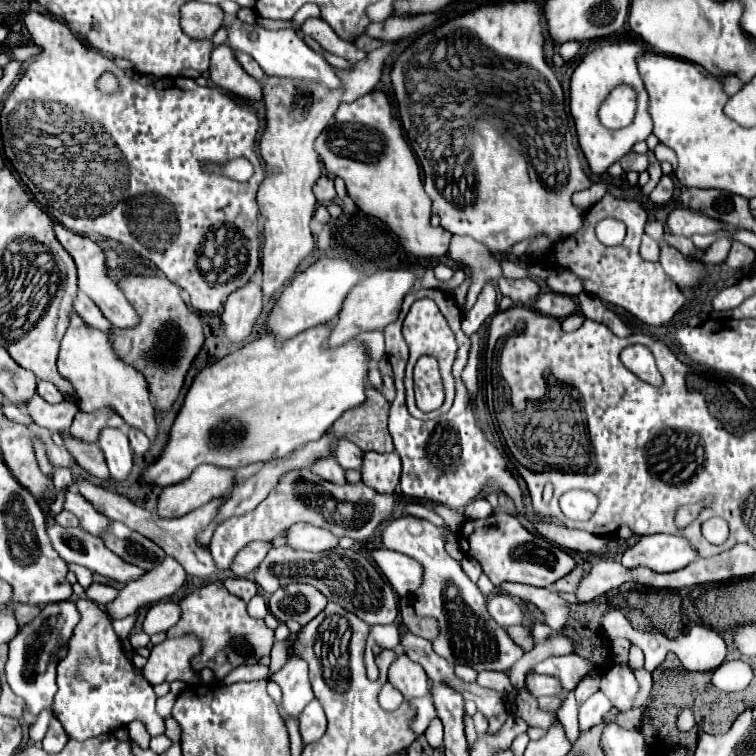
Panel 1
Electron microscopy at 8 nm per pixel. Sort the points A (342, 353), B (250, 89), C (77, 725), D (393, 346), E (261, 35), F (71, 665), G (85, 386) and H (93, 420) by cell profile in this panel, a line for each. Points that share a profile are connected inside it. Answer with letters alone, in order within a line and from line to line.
A
B
C F
D
E
G
H

